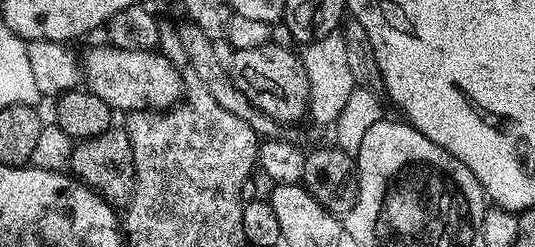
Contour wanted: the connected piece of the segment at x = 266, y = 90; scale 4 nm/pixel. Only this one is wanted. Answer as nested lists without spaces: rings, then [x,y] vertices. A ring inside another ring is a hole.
[[[268,44],[261,48],[245,48],[234,51],[229,58],[229,73],[233,84],[245,92],[245,96],[267,118],[279,122],[295,122],[308,113],[310,102],[309,77],[298,53],[283,46]]]

